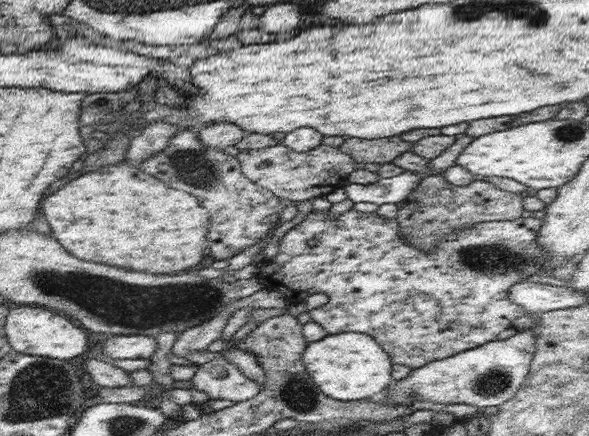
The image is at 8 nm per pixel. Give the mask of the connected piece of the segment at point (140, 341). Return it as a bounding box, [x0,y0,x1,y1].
[103,335,157,359]

